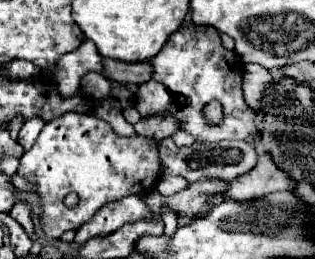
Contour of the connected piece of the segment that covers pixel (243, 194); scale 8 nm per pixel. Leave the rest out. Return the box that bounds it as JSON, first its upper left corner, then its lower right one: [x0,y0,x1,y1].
[226,146,294,202]

